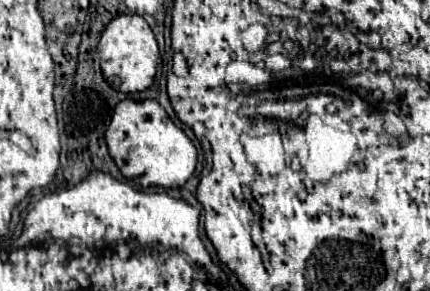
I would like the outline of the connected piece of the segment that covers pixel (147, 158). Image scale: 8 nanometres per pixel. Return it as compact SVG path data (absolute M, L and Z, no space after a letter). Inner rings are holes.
M154 99L120 101L106 129L106 145L120 173L142 187L152 187L152 185L164 189L182 187L196 169L194 143L186 137L182 129L178 129L172 123L168 113Z

